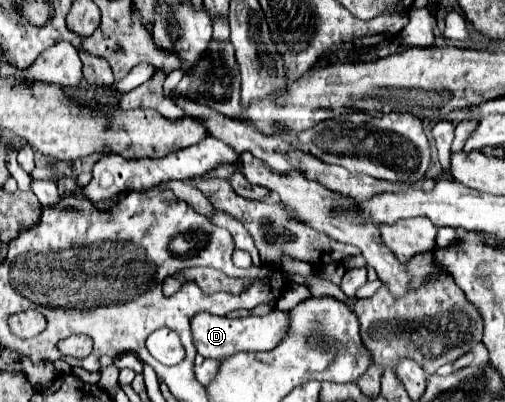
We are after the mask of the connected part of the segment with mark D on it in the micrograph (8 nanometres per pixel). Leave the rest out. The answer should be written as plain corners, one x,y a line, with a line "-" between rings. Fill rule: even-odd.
280,310
268,314
268,316
246,316
246,318
228,318
228,316
214,316
208,312
198,312
192,320
192,338
196,352
202,354
204,358
228,358
238,352
262,352
262,350
272,350
284,336
286,332
286,314

